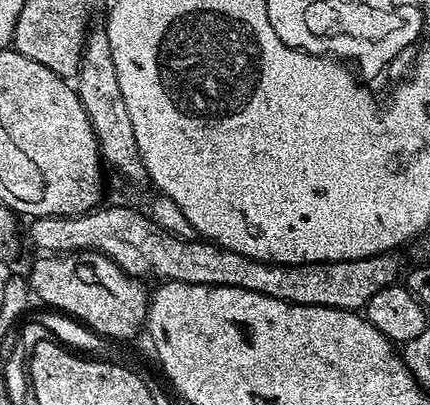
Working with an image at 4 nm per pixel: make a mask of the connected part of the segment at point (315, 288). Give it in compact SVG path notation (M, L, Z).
M108 206L90 210L86 214L74 216L46 216L31 219L27 224L28 238L36 252L48 256L63 256L73 252L95 252L105 254L122 272L132 278L149 280L160 278L164 282L185 282L186 284L202 284L203 286L237 286L254 292L262 292L262 296L274 296L278 300L286 300L294 304L307 306L325 306L326 308L342 308L343 310L363 311L364 306L374 296L374 292L382 292L382 288L397 285L400 274L400 262L395 253L375 254L369 258L359 258L349 262L315 262L305 266L279 266L277 262L254 260L250 256L242 256L238 252L230 252L217 246L214 242L197 240L196 238L179 238L153 222L147 213L139 214L136 210L127 210L124 206Z

